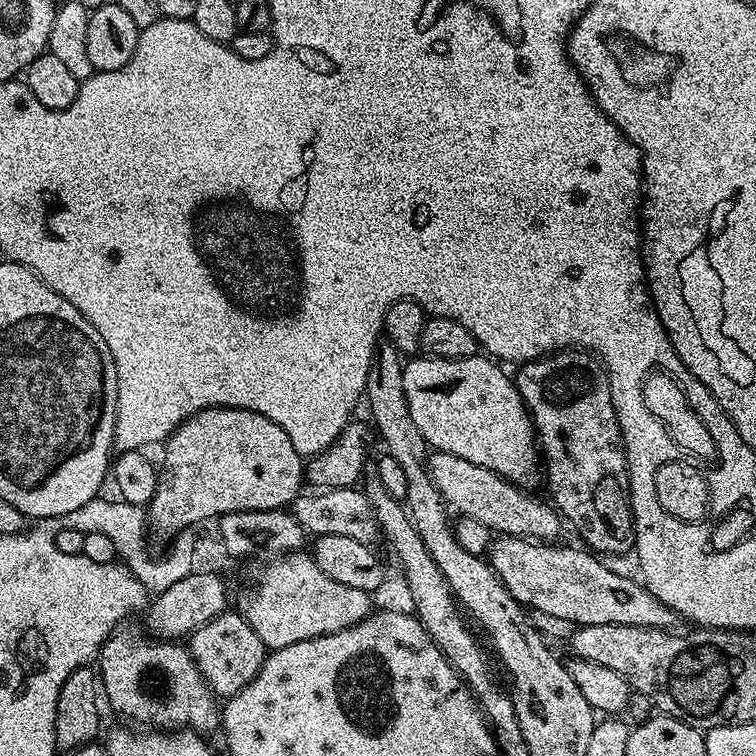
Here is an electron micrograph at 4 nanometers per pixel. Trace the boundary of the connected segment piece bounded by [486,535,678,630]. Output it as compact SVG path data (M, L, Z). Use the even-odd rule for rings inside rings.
M497 535L486 559L498 574L502 586L506 586L513 598L533 613L554 614L577 626L621 624L669 630L677 627L676 613L650 594L639 579L631 580L607 568L599 555L580 548L563 548L560 542L528 540L525 536Z

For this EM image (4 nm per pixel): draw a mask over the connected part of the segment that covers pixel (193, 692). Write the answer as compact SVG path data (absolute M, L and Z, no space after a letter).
M124 626L113 632L100 648L98 668L102 673L102 696L107 707L109 704L118 715L133 720L128 721L133 725L145 724L148 727L145 729L148 730L191 730L201 734L209 734L215 728L217 731L222 724L217 697L208 689L208 683L202 678L187 647L180 642L149 638L140 628L141 633L136 628L128 627Z

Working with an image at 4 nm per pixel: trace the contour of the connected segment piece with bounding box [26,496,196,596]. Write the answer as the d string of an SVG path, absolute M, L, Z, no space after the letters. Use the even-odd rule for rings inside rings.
M99 496L70 511L62 516L41 517L27 527L27 535L32 536L36 532L45 532L50 538L56 538L62 529L103 534L115 545L116 555L121 563L128 568L138 582L147 589L151 595L158 595L167 588L192 572L191 557L193 555L196 534L191 529L184 529L173 537L170 550L162 560L156 560L146 550L146 530L148 531L147 513L141 505L130 504L119 498L106 498Z

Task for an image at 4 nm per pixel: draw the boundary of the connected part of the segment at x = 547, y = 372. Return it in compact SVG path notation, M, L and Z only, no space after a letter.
M556 350L551 354L553 356L544 356L541 360L522 365L520 373L514 376L518 394L536 426L542 468L546 480L548 476L548 492L552 495L551 503L567 523L569 520L580 531L581 538L585 540L583 543L593 553L605 557L631 553L636 543L636 527L632 521L628 463L618 418L614 414L614 402L610 398L608 371L587 350Z

